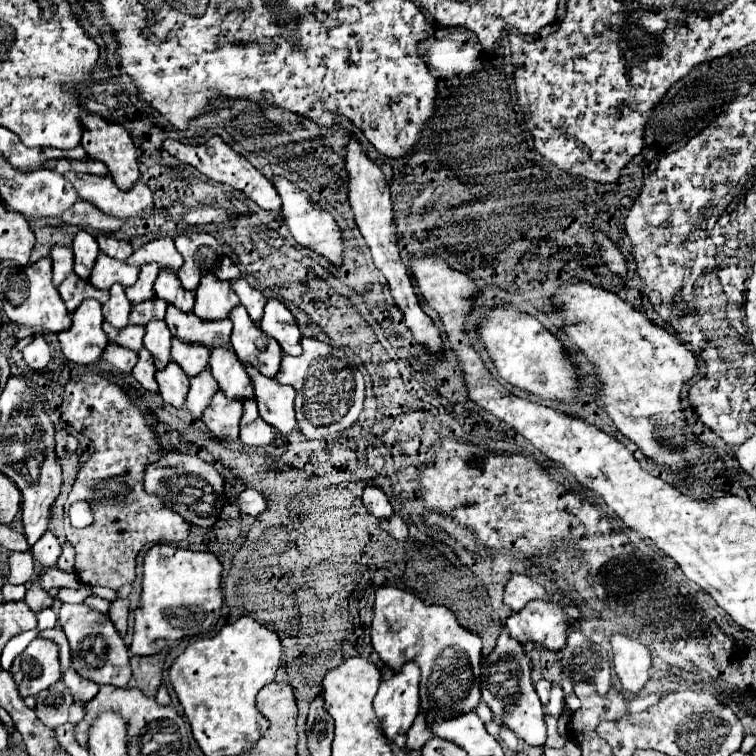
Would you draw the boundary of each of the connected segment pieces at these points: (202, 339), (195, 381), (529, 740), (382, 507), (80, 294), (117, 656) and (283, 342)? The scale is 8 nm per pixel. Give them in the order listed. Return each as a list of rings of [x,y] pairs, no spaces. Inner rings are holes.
[[[168,306],[164,320],[180,340],[186,340],[190,344],[202,344],[204,348],[210,348],[210,350],[230,348],[230,332],[232,332],[230,320],[208,322],[194,316],[194,312],[180,312],[174,306]]]
[[[204,370],[196,378],[190,378],[190,392],[188,392],[186,408],[192,412],[194,418],[202,418],[202,412],[210,404],[214,392],[218,392],[218,384],[212,378],[210,370]]]
[[[502,630],[496,648],[484,660],[482,676],[480,676],[482,700],[492,710],[494,718],[498,718],[506,728],[510,728],[520,740],[530,746],[544,746],[546,740],[546,722],[540,698],[530,680],[530,660],[524,654],[520,642],[514,642],[506,630]]]
[[[366,486],[364,494],[362,494],[362,502],[364,502],[364,508],[368,510],[368,514],[372,514],[374,518],[390,518],[394,514],[388,498],[384,496],[384,492],[378,486]]]
[[[72,272],[60,286],[58,292],[66,304],[66,308],[74,314],[74,310],[84,302],[84,300],[98,300],[100,304],[104,304],[108,300],[108,292],[106,290],[96,290],[90,282],[86,280],[78,280],[78,276]]]
[[[62,604],[58,612],[58,624],[62,626],[72,652],[72,668],[82,676],[96,684],[112,684],[118,688],[126,686],[126,678],[130,678],[130,664],[128,664],[128,648],[120,634],[116,632],[110,618],[102,612],[90,610],[82,604]]]
[[[268,300],[260,328],[266,336],[272,336],[282,346],[284,354],[290,354],[290,356],[302,354],[302,346],[300,346],[302,336],[300,336],[298,324],[292,312],[282,302]]]

